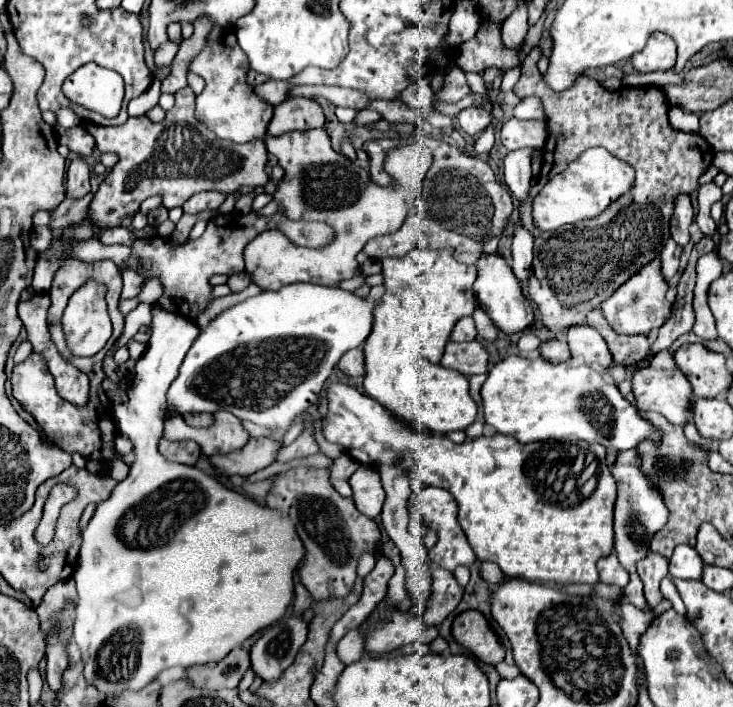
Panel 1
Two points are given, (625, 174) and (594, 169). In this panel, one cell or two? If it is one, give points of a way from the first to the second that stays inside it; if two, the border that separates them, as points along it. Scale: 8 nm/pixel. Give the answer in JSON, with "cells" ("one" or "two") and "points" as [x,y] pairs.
{"cells":"one","points":[[611,178]]}

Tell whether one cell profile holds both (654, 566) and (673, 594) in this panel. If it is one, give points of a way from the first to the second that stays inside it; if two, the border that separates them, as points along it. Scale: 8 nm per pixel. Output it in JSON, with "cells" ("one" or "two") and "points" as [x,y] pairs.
{"cells":"two","points":[[664,598],[660,590],[660,584],[661,581],[668,574]]}

